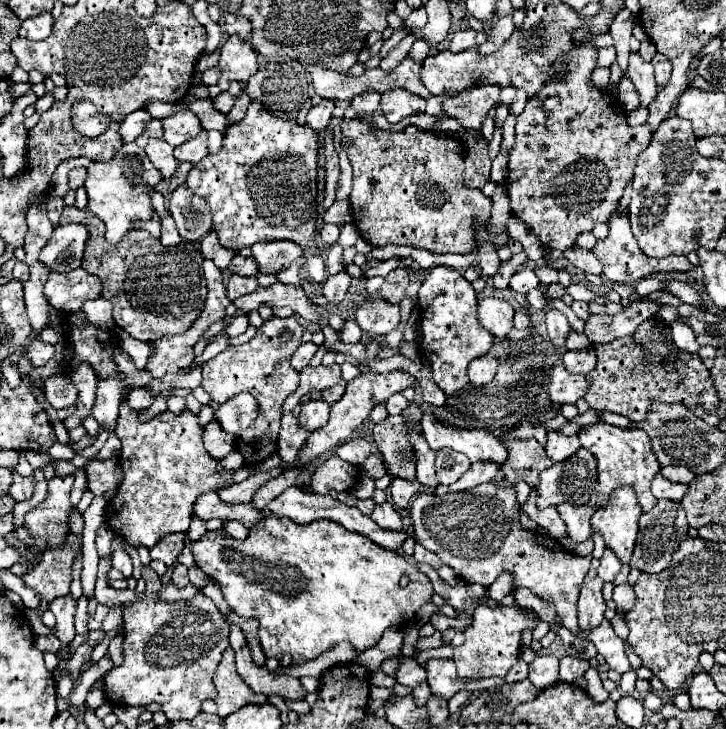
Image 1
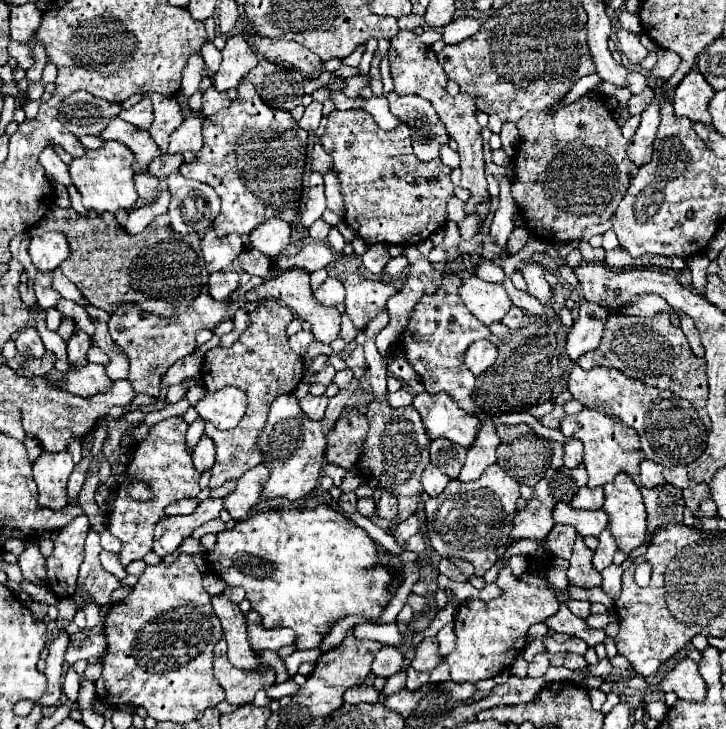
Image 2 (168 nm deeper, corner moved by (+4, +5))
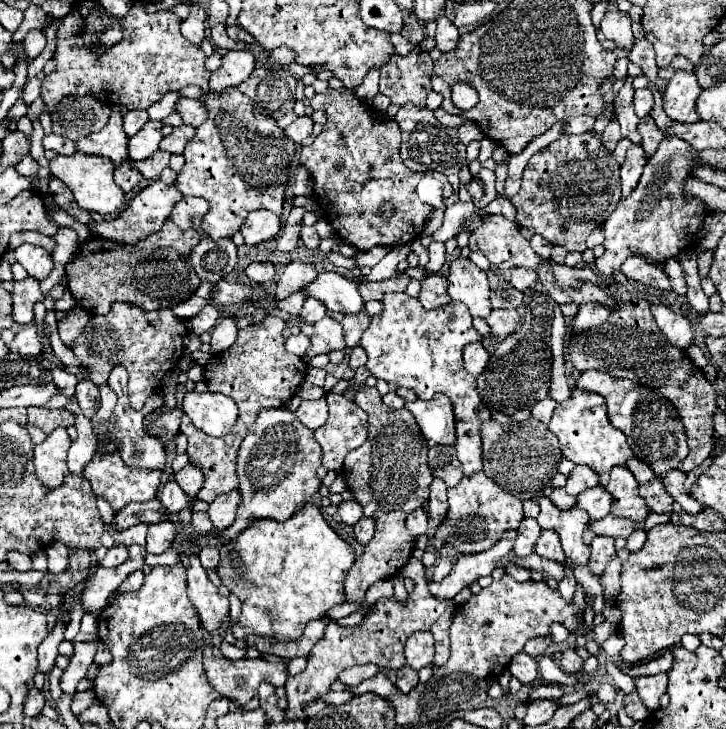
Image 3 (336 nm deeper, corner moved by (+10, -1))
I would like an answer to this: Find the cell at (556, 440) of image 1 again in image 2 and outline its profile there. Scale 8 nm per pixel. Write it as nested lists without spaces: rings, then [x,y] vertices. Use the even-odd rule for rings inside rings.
[[[567,438],[563,444],[563,464],[575,468],[583,462],[583,446],[577,438]]]

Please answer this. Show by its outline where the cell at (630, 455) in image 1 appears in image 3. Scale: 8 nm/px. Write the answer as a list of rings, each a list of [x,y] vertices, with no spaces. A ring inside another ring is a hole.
[[[571,388],[571,398],[557,404],[553,418],[549,422],[549,430],[557,434],[563,456],[575,464],[585,464],[593,468],[601,478],[601,486],[609,482],[609,472],[613,466],[625,466],[625,460],[633,456],[621,430],[611,426],[607,418],[605,400],[595,392],[583,392]]]

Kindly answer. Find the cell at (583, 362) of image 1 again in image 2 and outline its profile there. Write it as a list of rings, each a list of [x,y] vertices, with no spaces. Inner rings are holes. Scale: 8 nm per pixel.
[[[583,302],[579,306],[575,324],[571,326],[565,340],[565,352],[573,362],[577,362],[583,354],[599,346],[605,322],[607,322],[607,312],[601,306],[589,302]]]

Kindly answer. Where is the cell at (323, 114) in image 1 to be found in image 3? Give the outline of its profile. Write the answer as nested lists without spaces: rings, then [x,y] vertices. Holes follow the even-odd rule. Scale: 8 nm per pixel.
[[[301,116],[291,126],[285,128],[285,136],[295,144],[301,144],[311,134],[311,130],[313,130],[313,120],[309,116]]]

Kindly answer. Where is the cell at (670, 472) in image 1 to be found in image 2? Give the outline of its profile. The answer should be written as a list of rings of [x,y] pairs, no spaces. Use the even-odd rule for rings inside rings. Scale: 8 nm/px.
[[[683,466],[665,468],[665,470],[663,470],[663,476],[665,476],[665,480],[667,480],[669,484],[673,484],[675,488],[687,488],[687,482],[689,482],[689,478],[687,478],[687,468],[683,468]]]

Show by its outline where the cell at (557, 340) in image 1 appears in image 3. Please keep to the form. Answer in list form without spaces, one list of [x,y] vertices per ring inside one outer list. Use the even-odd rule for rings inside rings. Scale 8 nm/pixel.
[[[515,268],[511,272],[511,284],[517,288],[517,290],[529,290],[537,280],[537,274],[533,270],[527,270],[527,268]]]

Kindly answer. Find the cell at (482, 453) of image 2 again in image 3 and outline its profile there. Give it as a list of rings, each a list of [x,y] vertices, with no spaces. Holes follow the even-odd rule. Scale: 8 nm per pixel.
[[[385,294],[381,304],[381,314],[371,318],[371,324],[361,338],[361,346],[369,356],[365,366],[375,378],[409,388],[421,400],[431,400],[435,392],[449,396],[455,410],[455,450],[459,462],[463,464],[463,472],[469,476],[483,470],[479,428],[491,418],[491,412],[481,402],[477,380],[463,368],[463,346],[481,338],[481,334],[471,324],[467,306],[461,302],[451,302],[437,310],[425,310],[417,298],[407,294]]]

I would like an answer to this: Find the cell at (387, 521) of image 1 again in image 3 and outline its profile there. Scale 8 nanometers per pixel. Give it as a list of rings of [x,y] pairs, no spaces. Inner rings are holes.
[[[355,500],[341,502],[341,504],[339,504],[339,510],[337,510],[337,514],[339,514],[339,516],[341,516],[341,520],[343,520],[345,524],[349,524],[349,526],[357,524],[357,522],[359,522],[359,518],[363,516],[363,512],[361,512],[361,506],[359,506]]]

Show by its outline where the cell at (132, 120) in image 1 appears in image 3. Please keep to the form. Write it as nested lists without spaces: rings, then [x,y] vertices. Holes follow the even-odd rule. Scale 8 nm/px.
[[[45,134],[43,138],[43,148],[45,150],[53,150],[57,154],[73,154],[75,148],[73,148],[73,142],[61,138],[61,136],[55,136],[55,134]]]

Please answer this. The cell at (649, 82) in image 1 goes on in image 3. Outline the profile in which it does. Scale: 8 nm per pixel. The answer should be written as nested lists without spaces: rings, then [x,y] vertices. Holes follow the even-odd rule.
[[[607,10],[607,14],[601,20],[601,32],[609,38],[615,40],[619,48],[631,50],[633,34],[631,34],[631,18],[627,12],[621,10]]]

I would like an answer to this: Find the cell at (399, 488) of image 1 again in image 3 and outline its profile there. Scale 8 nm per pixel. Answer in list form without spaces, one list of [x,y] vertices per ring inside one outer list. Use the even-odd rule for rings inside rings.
[[[361,518],[361,520],[353,526],[353,532],[355,532],[355,540],[357,540],[361,546],[367,546],[369,540],[373,538],[375,524],[373,524],[371,518]]]

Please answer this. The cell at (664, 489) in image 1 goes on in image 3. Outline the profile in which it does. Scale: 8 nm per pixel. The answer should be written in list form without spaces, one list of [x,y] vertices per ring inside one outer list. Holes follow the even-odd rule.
[[[631,456],[629,460],[627,460],[627,468],[635,474],[635,478],[637,478],[637,482],[639,484],[643,484],[643,482],[649,482],[655,474],[653,474],[653,470],[645,464],[645,462],[641,462],[641,460],[637,460],[635,456]]]

